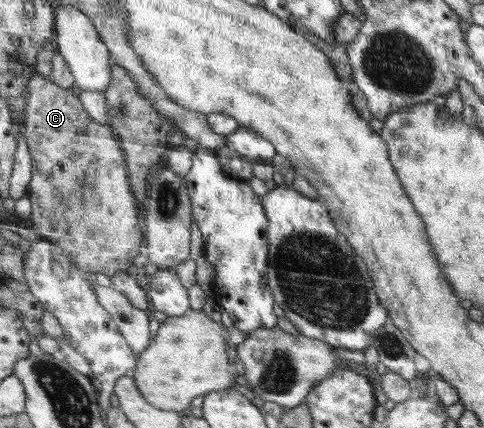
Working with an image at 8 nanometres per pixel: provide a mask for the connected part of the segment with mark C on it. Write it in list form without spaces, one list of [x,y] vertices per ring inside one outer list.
[[[34,74],[28,83],[24,131],[34,161],[34,174],[30,178],[26,195],[32,205],[30,218],[33,229],[65,249],[81,270],[108,276],[127,273],[126,269],[132,265],[142,245],[142,235],[136,229],[136,201],[126,181],[129,178],[126,175],[127,159],[124,159],[120,143],[114,139],[114,133],[106,124],[96,123],[87,111],[82,111],[83,103],[76,99],[70,89],[56,86],[40,74]]]

